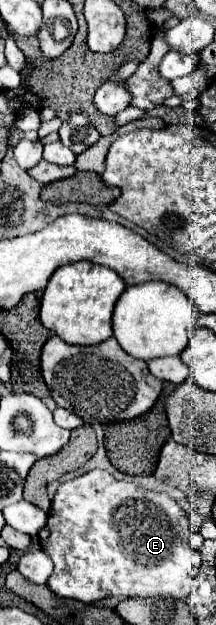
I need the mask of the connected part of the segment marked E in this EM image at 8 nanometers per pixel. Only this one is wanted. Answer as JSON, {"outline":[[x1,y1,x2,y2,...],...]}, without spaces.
{"outline":[[92,469,80,477,60,483,52,499,46,527,38,533,42,551,54,561,50,589,68,599,92,603,106,597,174,597,190,595,192,579,200,571,200,551,188,545,190,525,186,513,166,493,118,481,108,471]]}

